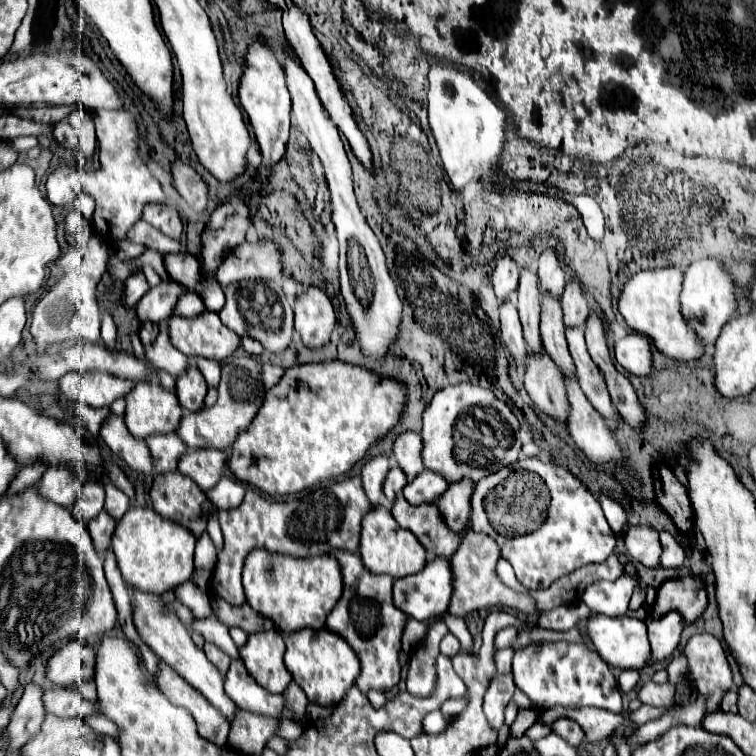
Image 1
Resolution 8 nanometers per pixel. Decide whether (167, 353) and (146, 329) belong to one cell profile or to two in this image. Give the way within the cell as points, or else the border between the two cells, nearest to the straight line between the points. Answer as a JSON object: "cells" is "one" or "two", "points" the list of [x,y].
{"cells":"two","points":[[144,346],[151,346],[153,345],[153,343],[155,343],[155,339],[159,334],[158,322]]}

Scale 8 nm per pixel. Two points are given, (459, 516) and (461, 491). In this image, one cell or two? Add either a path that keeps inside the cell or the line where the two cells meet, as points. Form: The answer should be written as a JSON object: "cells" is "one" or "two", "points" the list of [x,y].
{"cells":"one","points":[[462,505]]}

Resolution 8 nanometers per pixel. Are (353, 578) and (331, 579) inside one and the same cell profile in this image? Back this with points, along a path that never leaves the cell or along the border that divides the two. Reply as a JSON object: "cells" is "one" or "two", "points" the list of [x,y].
{"cells":"two","points":[[326,628],[328,614],[335,608],[344,591],[340,563],[332,554]]}

